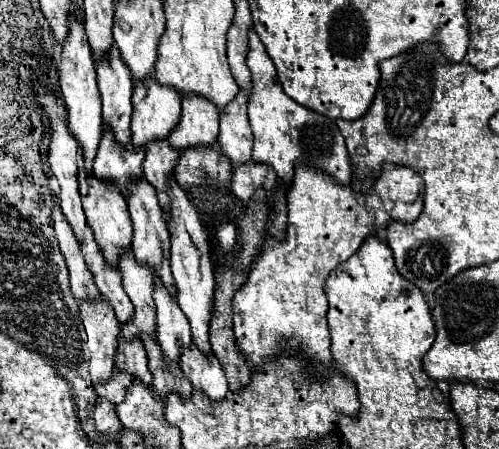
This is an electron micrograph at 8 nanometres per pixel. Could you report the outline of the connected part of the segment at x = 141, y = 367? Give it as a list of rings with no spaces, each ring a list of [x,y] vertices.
[[[120,337],[120,353],[116,353],[116,369],[132,373],[132,377],[142,383],[152,383],[152,373],[148,371],[148,357],[144,353],[142,341],[124,341]]]

